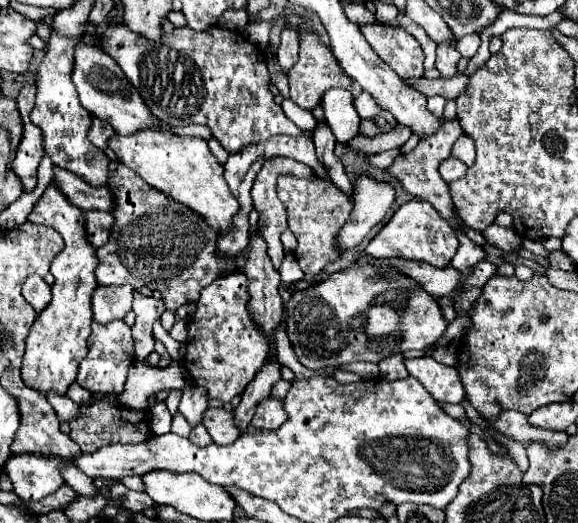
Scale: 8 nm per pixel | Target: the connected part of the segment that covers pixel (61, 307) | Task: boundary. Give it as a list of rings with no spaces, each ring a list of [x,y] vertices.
[[[52,183],[48,185],[42,199],[34,205],[28,221],[56,229],[62,235],[66,247],[54,257],[50,267],[50,273],[56,279],[52,285],[52,301],[36,317],[30,337],[26,339],[22,379],[28,387],[40,393],[54,389],[56,393],[64,395],[68,385],[76,381],[76,369],[88,351],[86,339],[90,337],[92,325],[92,293],[96,291],[96,247],[88,241],[88,231],[84,229],[84,211],[76,209],[76,205],[72,205],[68,197],[64,197],[64,193],[60,193],[60,189],[56,189]]]

